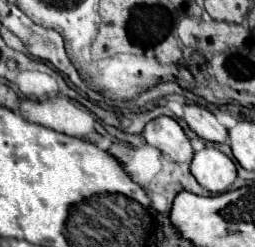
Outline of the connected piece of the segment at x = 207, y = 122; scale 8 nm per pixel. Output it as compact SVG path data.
M185 105L183 121L189 125L191 131L195 131L201 139L205 139L209 143L225 143L229 139L229 131L205 107Z

